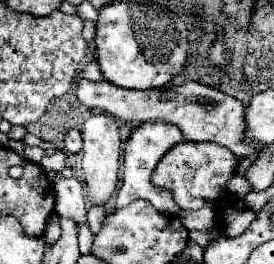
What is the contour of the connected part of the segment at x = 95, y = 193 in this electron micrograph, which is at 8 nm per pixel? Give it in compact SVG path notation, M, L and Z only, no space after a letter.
M92 114L82 126L82 170L86 174L88 198L92 204L104 204L116 190L118 182L118 168L120 168L120 132L116 118L110 114Z

